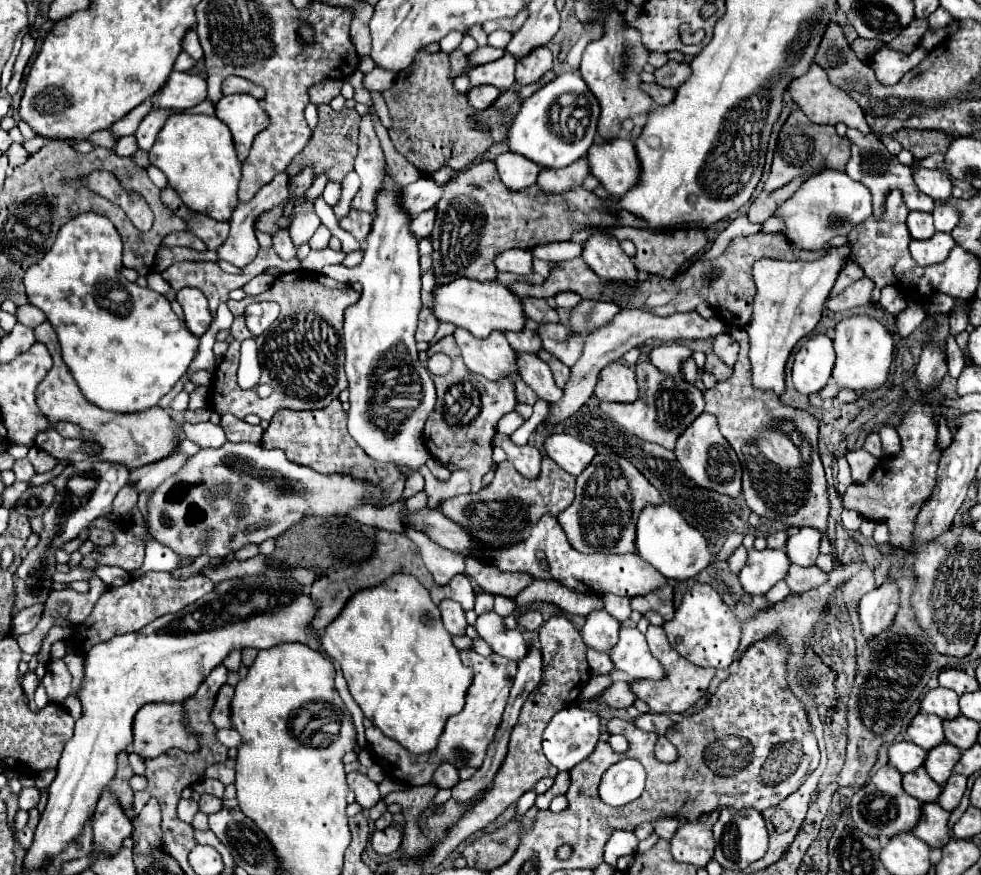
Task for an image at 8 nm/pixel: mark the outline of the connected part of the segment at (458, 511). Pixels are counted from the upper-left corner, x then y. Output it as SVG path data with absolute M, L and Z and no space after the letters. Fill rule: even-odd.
M542 457L542 471L536 479L526 479L512 467L510 461L502 461L490 485L484 485L478 493L466 493L446 499L438 509L448 519L462 525L474 539L478 539L484 551L488 551L488 547L500 549L528 539L542 515L558 517L566 507L570 507L574 501L574 485L576 477L560 469L550 457Z

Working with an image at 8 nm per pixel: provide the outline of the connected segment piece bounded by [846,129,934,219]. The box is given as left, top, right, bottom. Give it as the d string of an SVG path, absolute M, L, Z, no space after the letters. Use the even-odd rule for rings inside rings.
M848 129L846 135L848 135L848 139L852 141L852 157L850 157L848 165L846 165L846 173L848 173L848 177L852 177L854 181L860 181L860 183L864 183L864 185L870 189L870 193L872 193L872 205L874 205L874 217L876 217L876 219L880 219L880 217L886 213L886 197L888 197L888 193L894 191L894 189L900 189L900 191L902 191L902 199L904 199L904 203L906 203L908 209L912 209L912 211L918 209L918 211L928 211L928 213L932 213L934 201L932 201L930 197L922 195L922 191L918 191L918 187L914 187L912 169L910 169L908 165L902 165L902 163L898 161L898 157L892 155L892 153L880 143L880 139L878 139L874 133L864 135L864 133L860 133L858 129Z

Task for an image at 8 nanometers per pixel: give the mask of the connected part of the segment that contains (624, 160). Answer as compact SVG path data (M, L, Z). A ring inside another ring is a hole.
M626 137L612 139L610 143L594 143L588 151L590 171L602 187L614 195L626 195L630 187L638 185L640 177L640 159L634 149L634 143Z

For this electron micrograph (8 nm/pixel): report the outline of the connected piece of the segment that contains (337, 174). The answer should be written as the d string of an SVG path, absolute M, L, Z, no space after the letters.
M318 105L318 125L308 141L308 145L298 153L288 165L288 175L296 175L306 165L314 167L314 173L328 173L330 181L342 181L348 171L354 169L354 159L358 153L358 127L360 115L356 109L342 109L340 115L330 105Z

